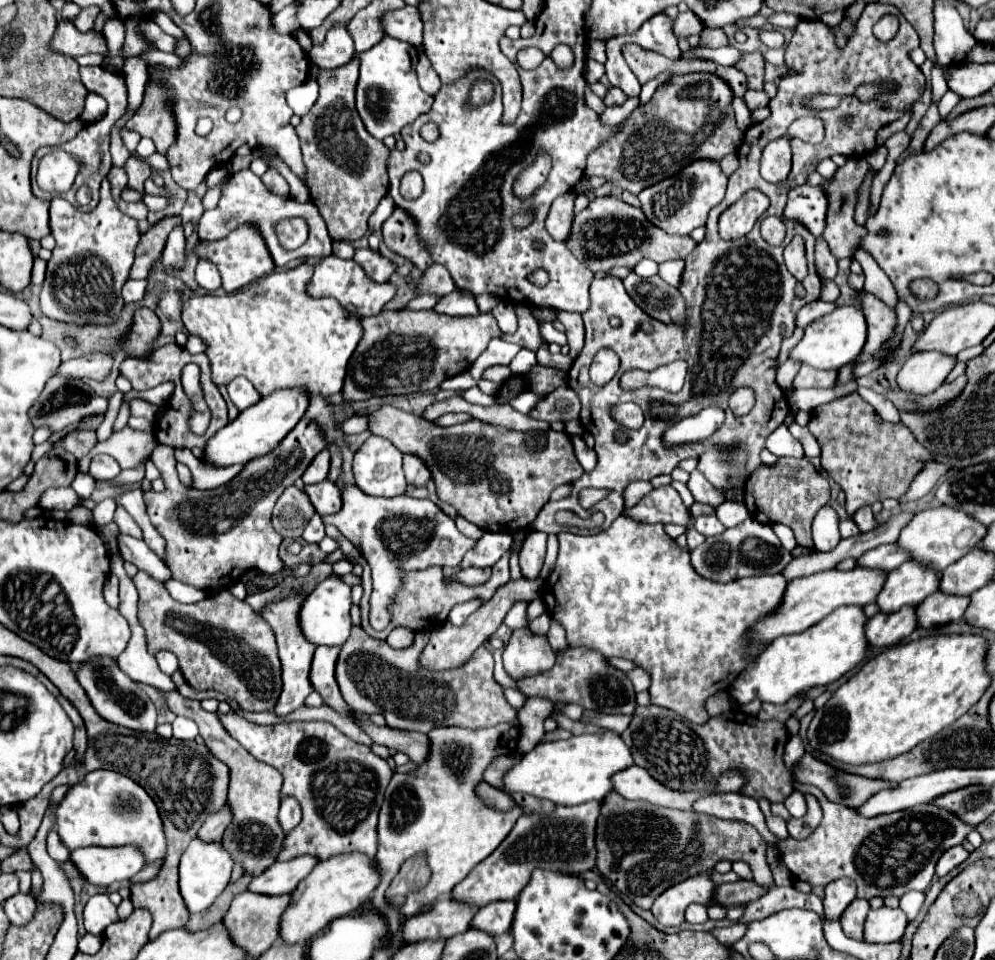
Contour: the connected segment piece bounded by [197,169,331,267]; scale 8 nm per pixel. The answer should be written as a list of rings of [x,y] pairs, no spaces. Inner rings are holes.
[[[249,169],[239,171],[239,173],[235,173],[227,179],[227,183],[223,187],[223,195],[219,199],[219,205],[215,209],[205,211],[197,223],[199,223],[199,237],[203,241],[219,241],[219,239],[227,237],[229,231],[233,231],[239,225],[245,225],[245,223],[253,225],[259,231],[259,235],[263,237],[265,247],[269,249],[271,259],[277,267],[283,267],[293,259],[309,259],[309,257],[327,257],[327,255],[331,255],[331,237],[329,237],[329,233],[325,229],[325,221],[321,221],[321,215],[317,213],[317,207],[313,205],[313,201],[299,203],[291,197],[273,195],[271,191],[265,189],[263,181]],[[287,217],[303,217],[309,223],[309,239],[297,251],[281,249],[277,237],[273,235],[273,223],[279,221],[279,219],[287,219]]]

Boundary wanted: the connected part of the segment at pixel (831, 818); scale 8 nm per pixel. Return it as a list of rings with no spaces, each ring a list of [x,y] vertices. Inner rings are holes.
[[[795,783],[795,789],[811,793],[819,801],[823,821],[807,839],[787,839],[783,843],[783,863],[797,879],[809,881],[811,885],[827,885],[839,877],[849,877],[857,883],[857,897],[861,899],[871,899],[875,895],[901,897],[907,891],[925,891],[935,875],[939,857],[947,849],[961,845],[973,829],[969,825],[961,825],[953,813],[945,813],[935,805],[915,805],[905,811],[867,819],[845,805],[829,803],[817,787]]]

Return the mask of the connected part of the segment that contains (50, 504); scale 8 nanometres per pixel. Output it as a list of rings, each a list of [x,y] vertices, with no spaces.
[[[49,489],[49,493],[43,493],[41,501],[39,501],[39,507],[41,509],[47,509],[47,511],[53,511],[53,509],[61,509],[61,511],[71,511],[75,507],[81,505],[81,497],[71,489]]]

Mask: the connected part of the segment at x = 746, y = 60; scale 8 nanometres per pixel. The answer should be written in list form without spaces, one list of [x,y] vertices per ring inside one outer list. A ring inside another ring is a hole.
[[[745,53],[735,67],[747,75],[749,89],[763,89],[763,65],[765,61],[761,53]]]

